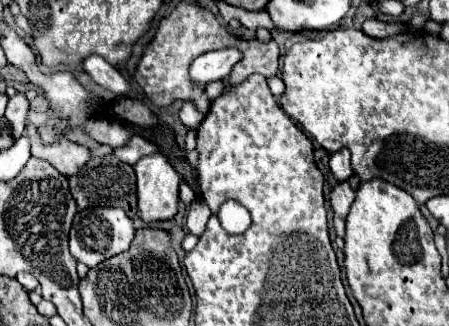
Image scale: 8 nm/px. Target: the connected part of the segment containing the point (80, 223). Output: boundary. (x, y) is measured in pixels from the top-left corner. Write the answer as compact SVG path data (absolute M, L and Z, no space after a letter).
M111 206L85 208L79 210L79 214L73 220L69 232L69 250L75 256L75 260L87 264L89 268L95 268L99 262L129 250L133 236L135 236L133 220L123 212L123 208L111 208Z

